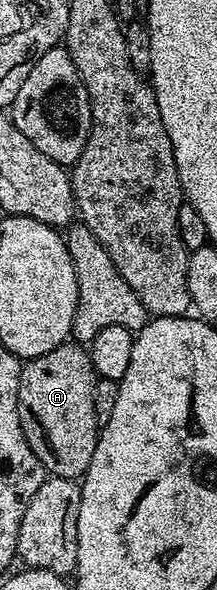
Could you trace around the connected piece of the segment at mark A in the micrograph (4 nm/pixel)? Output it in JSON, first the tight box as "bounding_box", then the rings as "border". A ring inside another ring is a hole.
{"bounding_box":[19,341,101,480],"border":[[[68,341],[41,357],[26,360],[22,368],[19,416],[25,441],[29,441],[48,476],[78,480],[86,475],[89,461],[93,461],[93,449],[97,449],[101,430],[93,409],[97,376],[88,348]]]}

